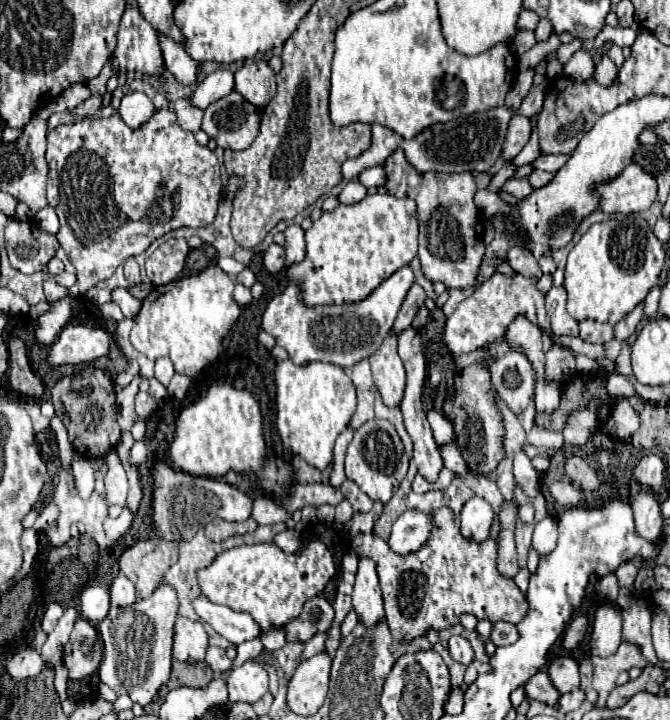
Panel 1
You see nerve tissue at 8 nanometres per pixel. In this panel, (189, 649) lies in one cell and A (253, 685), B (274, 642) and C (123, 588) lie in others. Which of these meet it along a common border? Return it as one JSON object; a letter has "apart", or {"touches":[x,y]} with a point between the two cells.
{"A":"apart","B":"apart","C":"apart"}

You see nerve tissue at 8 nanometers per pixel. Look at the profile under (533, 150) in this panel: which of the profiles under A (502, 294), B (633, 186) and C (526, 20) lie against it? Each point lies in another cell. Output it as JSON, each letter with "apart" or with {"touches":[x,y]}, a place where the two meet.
{"A":"apart","B":"apart","C":"apart"}

